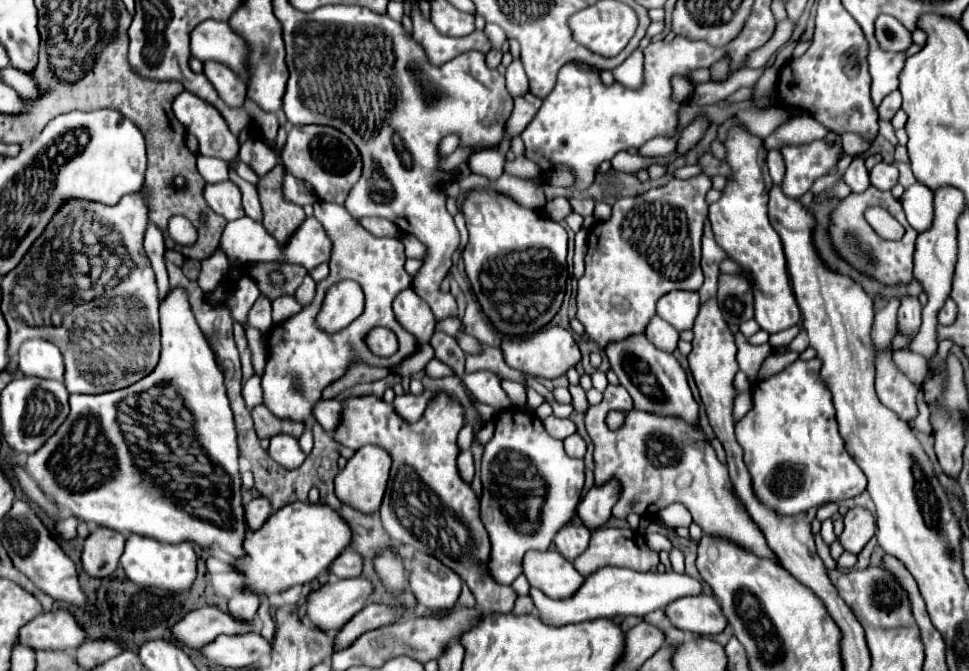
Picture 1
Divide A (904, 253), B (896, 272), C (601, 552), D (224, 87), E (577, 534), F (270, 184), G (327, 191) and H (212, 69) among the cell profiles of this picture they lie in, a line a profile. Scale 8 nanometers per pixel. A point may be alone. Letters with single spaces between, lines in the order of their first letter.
A B
C
D H
E
F
G

